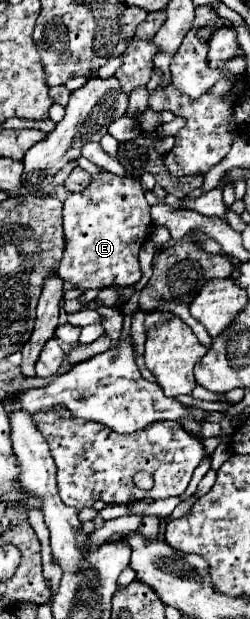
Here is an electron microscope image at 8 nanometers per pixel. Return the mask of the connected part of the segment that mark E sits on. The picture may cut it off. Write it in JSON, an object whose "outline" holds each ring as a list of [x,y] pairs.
{"outline":[[[110,172],[92,176],[92,184],[80,194],[70,194],[64,202],[64,258],[58,276],[74,288],[132,286],[142,277],[138,252],[148,236],[150,204],[144,198],[138,180],[120,178]]]}

